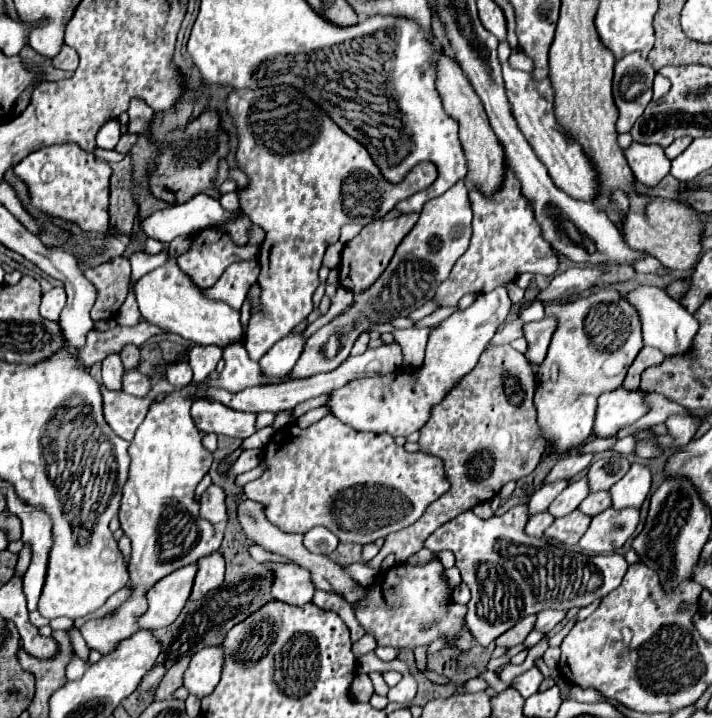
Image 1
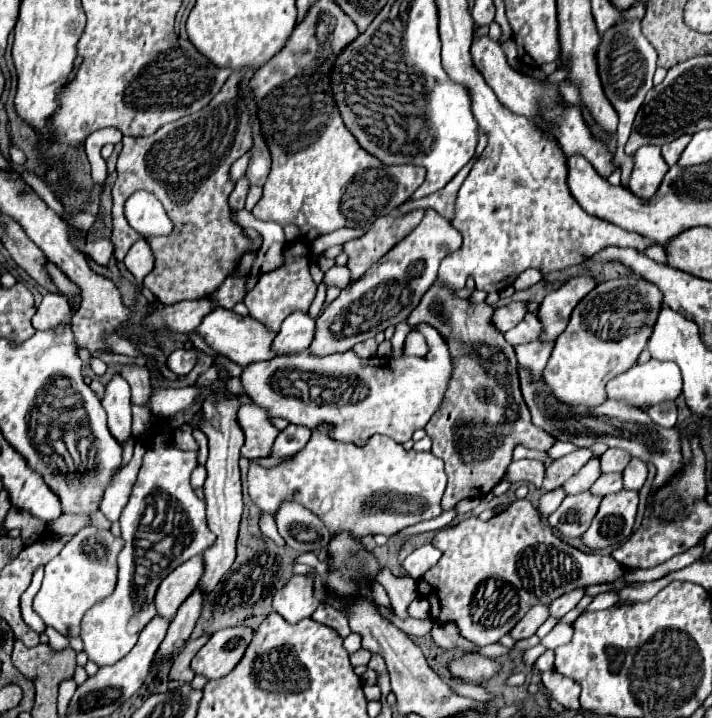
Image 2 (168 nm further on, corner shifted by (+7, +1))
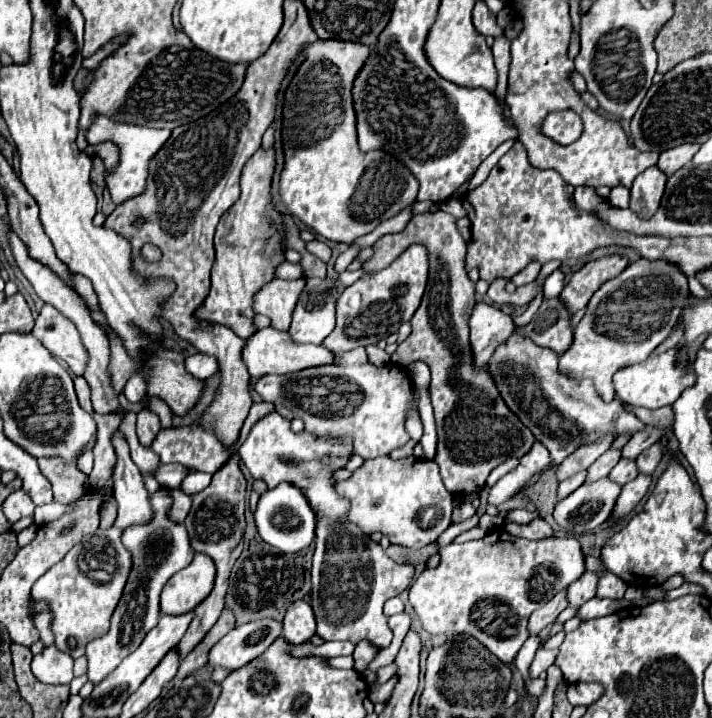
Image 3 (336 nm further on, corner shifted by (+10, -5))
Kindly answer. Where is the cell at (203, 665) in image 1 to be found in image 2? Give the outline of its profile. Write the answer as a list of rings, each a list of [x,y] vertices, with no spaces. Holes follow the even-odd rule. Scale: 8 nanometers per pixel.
[[[228,627],[216,631],[210,641],[192,659],[192,669],[208,679],[220,679],[228,675],[236,663],[240,663],[248,643],[254,639],[252,627]]]

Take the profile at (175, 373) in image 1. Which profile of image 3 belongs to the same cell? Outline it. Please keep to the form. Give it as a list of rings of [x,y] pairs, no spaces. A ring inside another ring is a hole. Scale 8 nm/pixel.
[[[195,353],[185,357],[185,371],[191,373],[195,379],[207,379],[209,375],[217,373],[219,365],[213,357],[203,355],[203,353]]]

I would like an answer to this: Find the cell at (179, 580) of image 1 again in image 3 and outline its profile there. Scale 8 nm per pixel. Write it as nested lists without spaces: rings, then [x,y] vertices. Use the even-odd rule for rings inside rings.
[[[195,553],[189,567],[177,571],[161,593],[161,613],[163,615],[183,615],[189,613],[199,601],[203,601],[213,589],[215,565],[209,557]]]

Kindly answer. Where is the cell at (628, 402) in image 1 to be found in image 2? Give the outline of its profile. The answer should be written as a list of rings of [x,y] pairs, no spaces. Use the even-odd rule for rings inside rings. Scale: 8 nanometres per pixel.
[[[650,359],[616,375],[606,385],[608,399],[626,399],[642,409],[654,403],[672,401],[682,391],[682,379],[670,361]]]

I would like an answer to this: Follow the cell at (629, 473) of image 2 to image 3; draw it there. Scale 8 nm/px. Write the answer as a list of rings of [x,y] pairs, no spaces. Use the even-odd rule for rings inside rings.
[[[655,443],[635,459],[639,475],[651,475],[655,471],[655,467],[659,465],[659,461],[661,461],[661,447]]]

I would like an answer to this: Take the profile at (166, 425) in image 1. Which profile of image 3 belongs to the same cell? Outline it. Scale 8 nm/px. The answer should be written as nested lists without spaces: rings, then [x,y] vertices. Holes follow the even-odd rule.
[[[163,487],[149,495],[153,517],[149,523],[143,525],[131,525],[123,531],[121,541],[125,549],[131,553],[131,573],[123,589],[123,597],[119,599],[113,615],[111,615],[111,627],[103,637],[97,637],[87,643],[85,657],[89,661],[89,681],[95,685],[103,681],[103,677],[109,675],[129,653],[133,653],[143,637],[159,623],[159,593],[163,585],[169,581],[173,573],[183,569],[193,561],[193,549],[189,543],[189,533],[183,523],[177,523],[169,517],[169,511],[173,507],[173,495],[171,489]]]

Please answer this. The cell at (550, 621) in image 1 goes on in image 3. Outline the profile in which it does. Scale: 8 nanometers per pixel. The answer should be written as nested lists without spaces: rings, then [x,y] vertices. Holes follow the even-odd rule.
[[[585,571],[569,589],[567,589],[567,601],[569,607],[579,609],[583,603],[587,603],[589,599],[595,597],[595,589],[597,589],[597,575],[591,571]]]

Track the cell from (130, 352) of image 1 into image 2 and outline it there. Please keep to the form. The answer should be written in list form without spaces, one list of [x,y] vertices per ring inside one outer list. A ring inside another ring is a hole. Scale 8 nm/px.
[[[126,365],[122,369],[122,377],[128,381],[132,389],[132,403],[134,405],[148,405],[148,395],[152,395],[152,385],[150,385],[150,375],[146,367],[136,367],[136,365]]]

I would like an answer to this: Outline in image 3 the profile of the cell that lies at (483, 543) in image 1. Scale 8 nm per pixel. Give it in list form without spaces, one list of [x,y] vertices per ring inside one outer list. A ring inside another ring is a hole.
[[[497,529],[475,541],[451,541],[441,547],[439,567],[423,571],[411,583],[409,601],[427,633],[471,635],[509,665],[529,637],[529,615],[583,575],[585,555],[573,537],[549,535],[529,541],[511,535],[511,541],[505,541],[505,535],[505,529]]]

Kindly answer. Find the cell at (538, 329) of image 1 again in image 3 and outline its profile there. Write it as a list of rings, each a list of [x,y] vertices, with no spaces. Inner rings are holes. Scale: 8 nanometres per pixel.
[[[611,255],[611,257],[603,257],[597,261],[585,263],[571,277],[571,281],[565,285],[565,289],[559,295],[569,315],[575,315],[579,309],[583,309],[589,303],[589,299],[593,297],[593,293],[605,281],[617,277],[627,267],[627,263],[629,263],[627,257],[621,257],[621,255]]]

